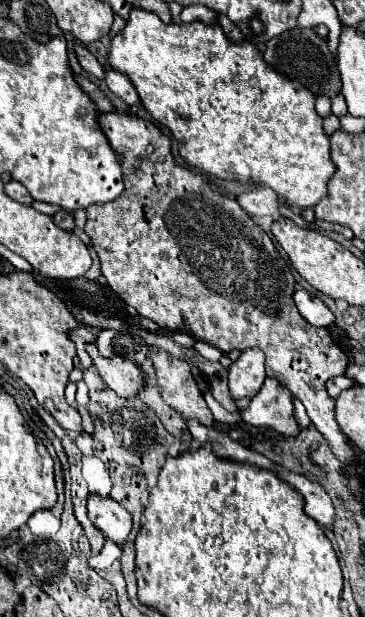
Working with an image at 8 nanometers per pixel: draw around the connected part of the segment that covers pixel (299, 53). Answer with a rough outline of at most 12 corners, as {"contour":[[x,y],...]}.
{"contour":[[311,28],[267,42],[263,60],[315,96],[341,92],[337,60]]}

